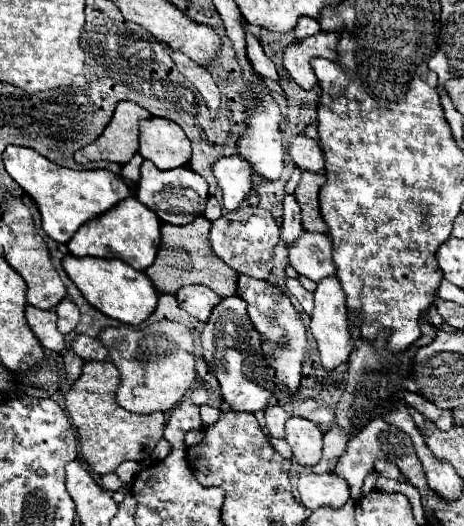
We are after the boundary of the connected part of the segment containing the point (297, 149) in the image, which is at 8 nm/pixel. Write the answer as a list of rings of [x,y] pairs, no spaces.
[[[306,135],[294,137],[290,141],[288,153],[290,153],[292,161],[296,163],[296,167],[300,167],[300,169],[308,169],[308,171],[322,171],[324,169],[324,155],[322,155],[318,141],[314,141]]]

